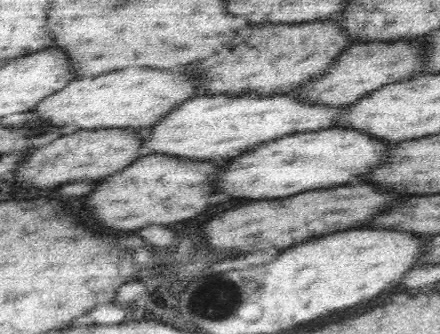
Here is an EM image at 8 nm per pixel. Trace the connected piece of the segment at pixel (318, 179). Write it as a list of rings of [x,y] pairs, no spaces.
[[[340,127],[316,132],[302,132],[258,145],[236,156],[218,176],[218,190],[236,198],[288,198],[298,192],[336,188],[356,184],[360,178],[376,170],[390,154],[394,144],[372,138],[366,131]]]

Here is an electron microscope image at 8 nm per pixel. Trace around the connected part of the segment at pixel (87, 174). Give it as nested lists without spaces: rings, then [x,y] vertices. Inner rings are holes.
[[[127,128],[69,131],[68,134],[63,134],[50,141],[48,146],[31,149],[29,152],[24,153],[22,155],[22,164],[16,170],[16,184],[34,186],[34,188],[54,188],[54,186],[72,184],[72,182],[78,182],[78,180],[84,180],[84,178],[106,178],[106,176],[112,176],[116,172],[122,172],[132,162],[136,162],[136,160],[140,160],[146,155],[142,150],[142,138],[144,138],[142,133],[145,133],[145,131]]]

